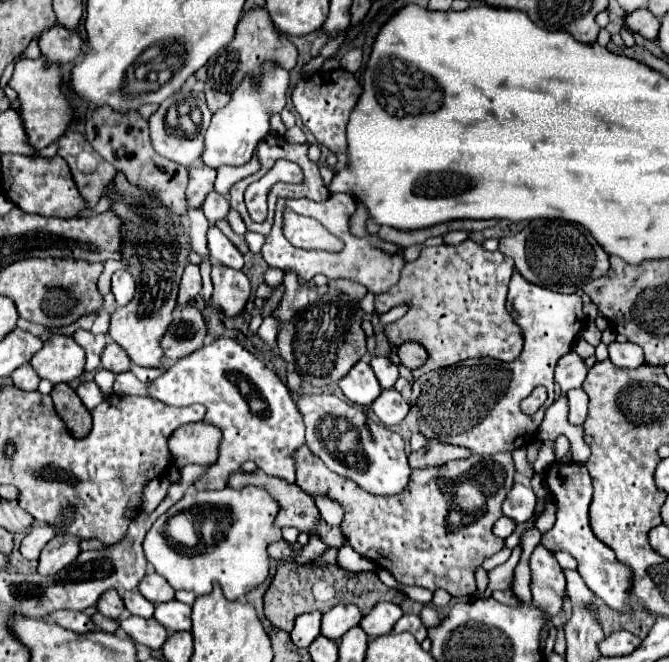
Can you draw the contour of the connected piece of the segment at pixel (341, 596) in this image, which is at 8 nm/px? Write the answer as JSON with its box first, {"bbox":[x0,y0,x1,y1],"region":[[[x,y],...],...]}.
{"bbox":[264,560,408,632],"region":[[[290,560],[276,568],[270,588],[264,594],[264,614],[272,622],[272,626],[290,632],[294,626],[294,618],[304,612],[314,612],[314,610],[328,612],[336,604],[356,604],[362,610],[362,614],[368,614],[372,606],[378,602],[400,604],[406,598],[408,598],[406,594],[384,586],[376,576],[376,572],[362,572],[356,576],[348,576],[336,564],[324,564],[324,562],[296,564],[294,560]]]}

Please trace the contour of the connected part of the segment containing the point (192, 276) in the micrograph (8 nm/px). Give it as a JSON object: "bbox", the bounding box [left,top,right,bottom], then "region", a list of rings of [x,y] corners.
{"bbox":[178,264,202,306],"region":[[[188,264],[182,280],[180,280],[180,292],[178,292],[178,304],[184,306],[188,300],[192,300],[196,294],[202,290],[202,278],[200,278],[200,268],[196,264]]]}

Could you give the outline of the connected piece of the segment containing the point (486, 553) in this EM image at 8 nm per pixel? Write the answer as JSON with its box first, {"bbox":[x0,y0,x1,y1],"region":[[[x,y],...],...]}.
{"bbox":[296,444,514,598],"region":[[[306,444],[296,450],[296,484],[310,496],[328,494],[336,498],[344,508],[342,532],[356,552],[370,558],[378,568],[386,568],[402,584],[416,584],[428,590],[444,588],[454,598],[470,596],[476,590],[474,570],[498,550],[504,548],[504,540],[492,534],[494,522],[502,516],[502,500],[514,484],[514,460],[510,452],[500,452],[496,456],[476,456],[466,460],[454,460],[438,468],[422,468],[412,472],[410,484],[402,494],[396,496],[372,496],[362,490],[354,480],[340,476],[324,466],[324,462],[314,456]]]}

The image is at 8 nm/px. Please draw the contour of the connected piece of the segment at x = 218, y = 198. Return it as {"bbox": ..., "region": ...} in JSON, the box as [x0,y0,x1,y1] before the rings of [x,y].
{"bbox":[202,192,230,224],"region":[[[210,192],[210,194],[206,196],[206,200],[204,200],[202,210],[204,210],[204,216],[208,218],[208,222],[214,224],[214,220],[226,218],[226,214],[228,214],[228,210],[230,210],[230,204],[228,204],[226,196],[222,196],[222,194],[218,194],[218,192]]]}

